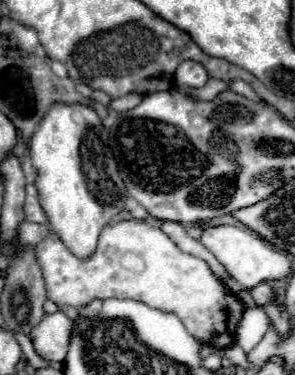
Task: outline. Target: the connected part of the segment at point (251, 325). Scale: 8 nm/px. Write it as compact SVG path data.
M247 308L239 322L239 346L249 354L269 328L269 316L259 308Z

